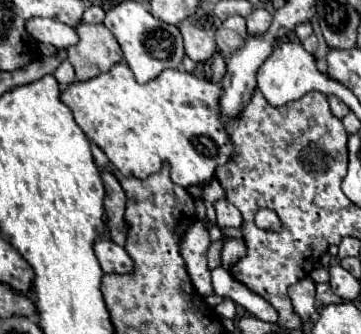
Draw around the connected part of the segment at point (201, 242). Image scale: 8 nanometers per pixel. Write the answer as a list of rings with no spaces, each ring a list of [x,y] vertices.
[[[195,221],[191,225],[191,229],[187,229],[187,233],[183,235],[183,245],[181,245],[181,253],[183,253],[183,259],[187,263],[189,277],[195,285],[195,289],[203,297],[215,295],[213,287],[211,287],[211,271],[207,267],[209,243],[211,243],[211,239],[209,239],[209,231],[205,229],[205,223]]]

